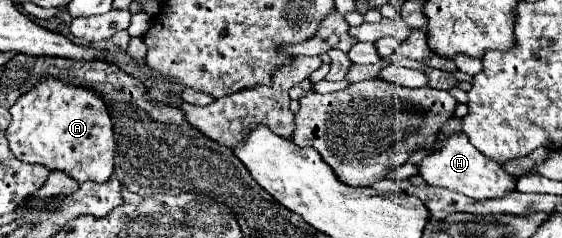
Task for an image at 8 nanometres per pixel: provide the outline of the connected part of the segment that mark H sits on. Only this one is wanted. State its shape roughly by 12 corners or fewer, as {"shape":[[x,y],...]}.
{"shape":[[464,132],[418,164],[430,186],[474,200],[504,196],[514,176]]}

